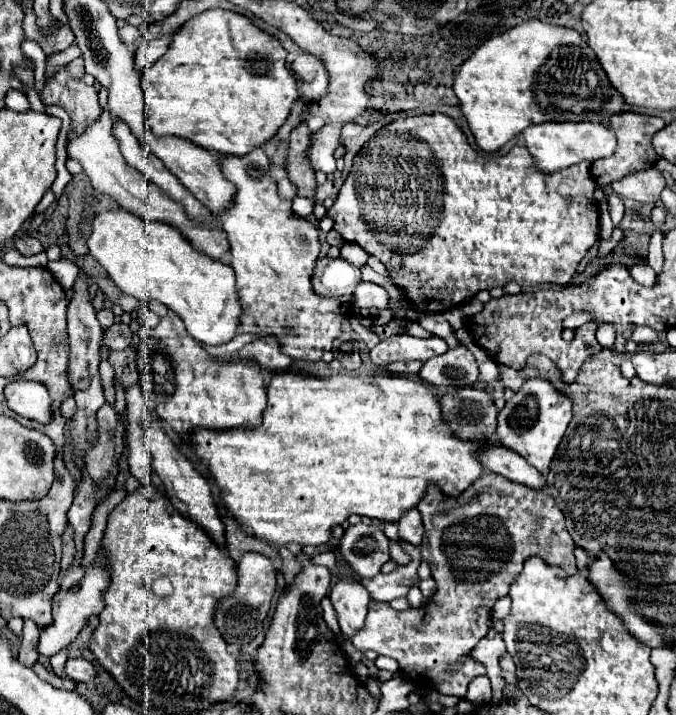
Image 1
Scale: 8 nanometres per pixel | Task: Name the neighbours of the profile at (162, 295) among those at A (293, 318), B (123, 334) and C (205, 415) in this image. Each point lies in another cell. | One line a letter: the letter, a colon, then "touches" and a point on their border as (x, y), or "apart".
A: touches (237, 294)
B: apart
C: touches (186, 327)

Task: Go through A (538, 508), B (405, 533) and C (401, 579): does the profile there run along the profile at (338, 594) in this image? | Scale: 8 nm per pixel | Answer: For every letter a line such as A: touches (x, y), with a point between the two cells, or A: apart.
A: touches (365, 620)
B: apart
C: touches (363, 587)

